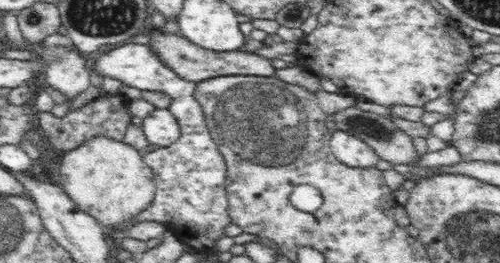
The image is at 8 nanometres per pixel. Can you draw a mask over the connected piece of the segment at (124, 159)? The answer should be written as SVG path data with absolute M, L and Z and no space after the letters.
M102 135L66 151L58 170L60 180L57 184L72 198L79 210L91 215L106 230L138 218L155 197L156 183L144 154L127 143Z

